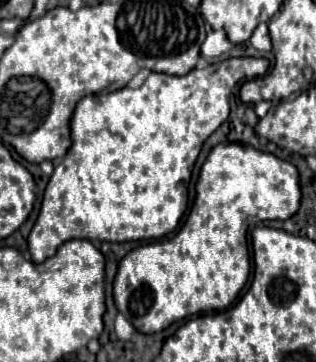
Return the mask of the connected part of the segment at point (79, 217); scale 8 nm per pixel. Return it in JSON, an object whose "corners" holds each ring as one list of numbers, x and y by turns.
{"corners":[[231,57,187,75,151,73,141,87,123,87,113,93,83,97,71,117,71,147,49,177,39,217,29,233,29,251,35,263,53,257,57,247,69,239,141,241,161,239,179,227,187,209,187,185,203,141,229,117,231,89,243,81,265,75,267,59]]}

